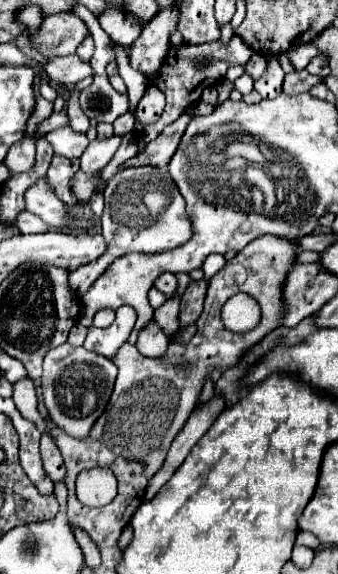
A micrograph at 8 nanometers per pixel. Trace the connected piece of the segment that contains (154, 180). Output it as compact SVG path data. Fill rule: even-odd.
M126 167L126 169L120 169L106 185L104 189L104 215L102 215L102 235L104 239L108 241L108 251L106 255L102 255L100 259L96 259L96 263L88 263L84 267L78 267L76 271L72 271L72 291L76 291L76 295L84 295L84 291L98 279L98 275L108 269L108 265L118 259L120 255L126 255L126 253L132 253L132 251L140 251L140 253L160 253L160 251L170 251L174 247L180 247L184 245L188 239L192 239L192 223L188 219L188 213L186 213L186 203L184 203L184 197L180 195L176 183L172 181L170 173L164 171L164 169L158 169L158 167ZM158 187L164 187L166 193L156 193L160 191Z

